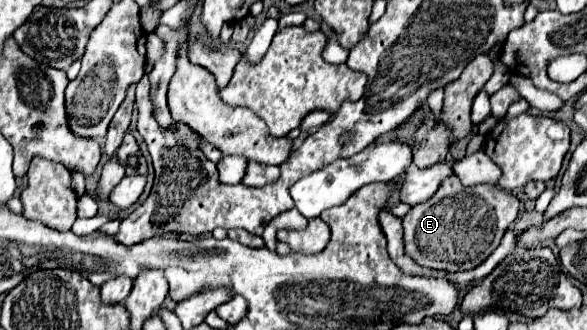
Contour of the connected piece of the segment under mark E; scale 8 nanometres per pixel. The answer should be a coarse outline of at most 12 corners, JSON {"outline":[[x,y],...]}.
{"outline":[[457,176],[401,220],[405,252],[473,270],[515,222],[519,200]]}

